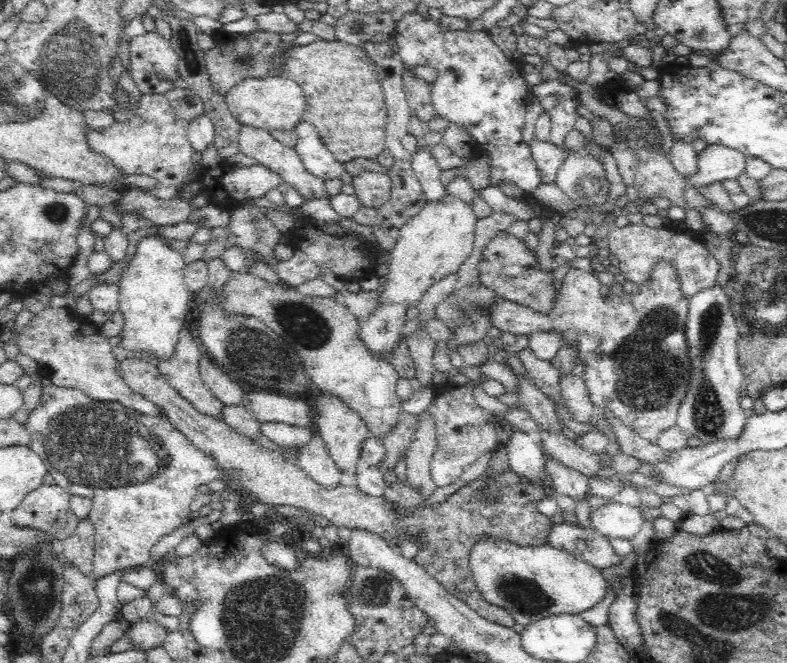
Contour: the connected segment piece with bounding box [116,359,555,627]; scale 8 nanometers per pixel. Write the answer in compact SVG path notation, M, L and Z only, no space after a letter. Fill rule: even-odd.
M140 359L118 360L118 373L128 383L133 393L144 396L160 407L160 416L166 417L194 446L216 460L216 465L237 484L243 494L252 492L260 502L270 506L287 504L324 516L337 526L351 529L364 529L378 536L390 547L398 548L405 540L413 541L419 547L413 560L424 566L426 573L456 598L464 601L470 609L478 612L484 619L514 627L515 621L504 608L492 605L477 590L470 569L470 554L476 542L484 537L492 537L495 542L509 540L517 546L544 546L551 531L551 518L536 509L536 502L546 497L554 498L549 475L542 482L532 482L519 476L508 468L502 474L490 478L481 476L449 495L443 503L434 506L422 504L414 510L397 508L383 496L364 494L358 487L338 486L326 488L314 482L298 465L286 460L278 451L262 447L243 434L238 433L226 421L200 412L187 398L160 374L156 364ZM544 483L544 486L541 484ZM423 532L425 542L415 542L414 537Z

